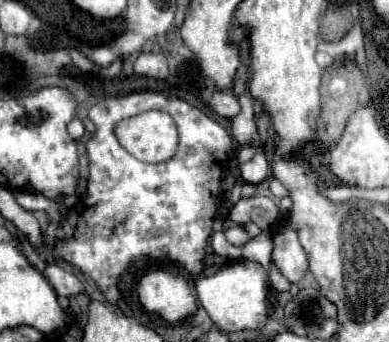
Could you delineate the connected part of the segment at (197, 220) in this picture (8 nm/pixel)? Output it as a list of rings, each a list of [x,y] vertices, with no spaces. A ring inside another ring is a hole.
[[[155,91],[107,97],[89,109],[89,119],[97,129],[87,141],[87,193],[61,221],[49,223],[45,231],[49,251],[93,279],[109,305],[117,305],[123,297],[119,281],[135,261],[178,264],[192,277],[201,275],[205,271],[205,251],[219,207],[223,163],[233,149],[229,133],[187,101],[161,97],[161,93]],[[153,109],[169,113],[179,129],[177,153],[165,163],[143,163],[135,159],[115,137],[119,121]]]

